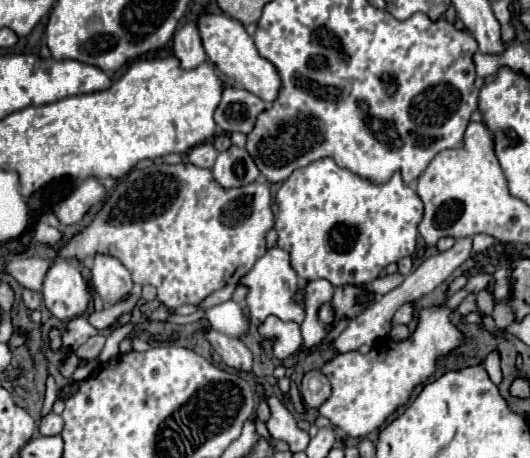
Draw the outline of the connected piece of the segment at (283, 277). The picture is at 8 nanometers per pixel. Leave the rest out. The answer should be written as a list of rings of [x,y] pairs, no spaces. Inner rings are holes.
[[[280,247],[268,249],[266,255],[254,263],[250,273],[244,279],[240,279],[240,283],[242,281],[250,287],[250,293],[246,297],[246,303],[248,303],[246,307],[248,307],[252,319],[264,321],[264,317],[276,315],[282,321],[298,321],[298,323],[304,321],[304,317],[306,317],[304,307],[294,301],[294,293],[298,287],[298,275],[290,267],[290,257],[284,249],[280,249]]]

